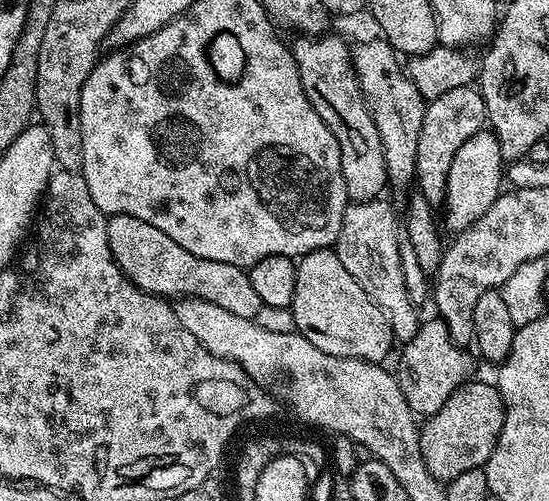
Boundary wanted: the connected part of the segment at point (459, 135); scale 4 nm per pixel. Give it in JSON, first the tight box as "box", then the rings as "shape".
{"box":[415,87,486,206],"shape":[[[476,87],[456,88],[447,90],[447,94],[439,94],[439,98],[428,101],[423,114],[423,130],[419,130],[419,154],[415,154],[415,177],[416,191],[429,200],[431,205],[437,206],[444,201],[445,191],[447,190],[447,174],[451,170],[451,162],[455,162],[455,154],[467,138],[474,136],[476,132],[482,131],[486,123],[485,103],[480,91]]]}

